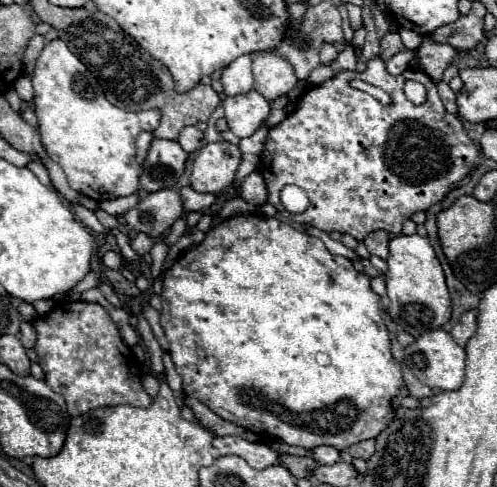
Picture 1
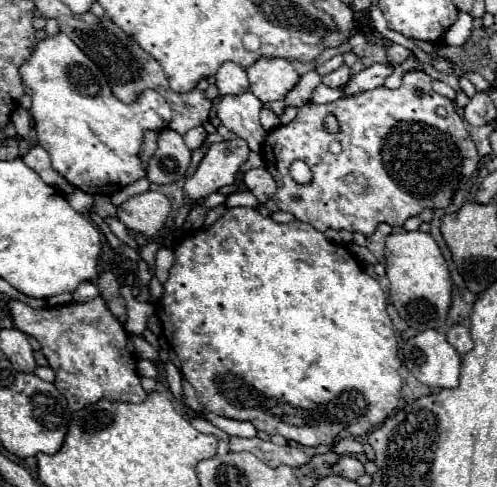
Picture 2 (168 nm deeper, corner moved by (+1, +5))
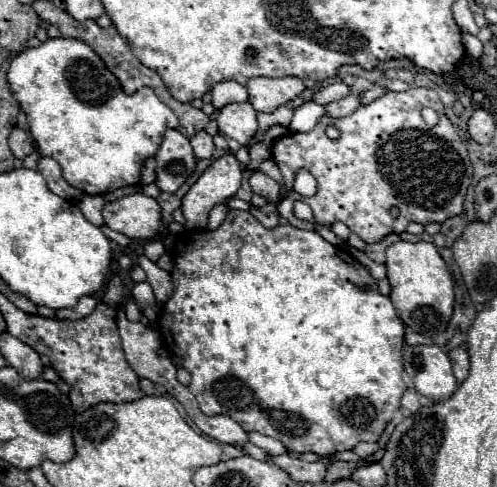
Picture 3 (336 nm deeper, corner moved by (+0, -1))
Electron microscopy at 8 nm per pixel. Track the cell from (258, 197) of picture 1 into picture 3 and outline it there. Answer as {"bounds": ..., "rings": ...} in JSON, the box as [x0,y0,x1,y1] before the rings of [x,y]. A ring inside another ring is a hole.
{"bounds":[249,172,281,204],"rings":[[[253,172],[251,178],[249,178],[249,186],[251,186],[251,190],[253,190],[255,194],[263,196],[267,202],[273,202],[273,204],[275,204],[275,202],[279,200],[279,190],[281,190],[281,186],[279,186],[273,178],[265,176],[263,172]]]}

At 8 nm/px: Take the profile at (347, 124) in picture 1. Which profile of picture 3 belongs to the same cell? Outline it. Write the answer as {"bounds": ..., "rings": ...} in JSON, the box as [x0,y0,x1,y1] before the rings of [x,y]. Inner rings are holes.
{"bounds":[273,86,473,242],"rings":[[[411,86],[405,92],[389,92],[377,100],[373,100],[367,106],[357,108],[351,116],[345,118],[329,118],[323,116],[317,126],[311,132],[291,132],[281,136],[273,144],[273,160],[283,172],[287,196],[277,202],[277,210],[283,218],[289,220],[291,226],[303,228],[303,230],[315,230],[313,224],[297,220],[293,216],[293,202],[303,200],[311,206],[315,224],[319,226],[331,226],[335,222],[343,222],[353,234],[357,234],[363,242],[379,242],[387,234],[405,232],[409,222],[445,222],[451,216],[457,216],[463,212],[463,200],[467,194],[467,188],[471,184],[473,166],[467,154],[467,146],[445,116],[443,104],[433,88],[417,88]],[[421,108],[433,108],[439,114],[439,124],[429,128],[425,120],[421,118]],[[329,124],[335,124],[341,130],[339,140],[329,140],[325,136],[325,128]],[[299,168],[307,168],[319,182],[319,190],[315,196],[305,198],[293,190],[293,178]],[[391,208],[399,208],[399,216],[391,216]]]}

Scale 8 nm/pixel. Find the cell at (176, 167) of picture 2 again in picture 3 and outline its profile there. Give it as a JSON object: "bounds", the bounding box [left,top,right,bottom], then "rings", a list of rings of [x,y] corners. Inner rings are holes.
{"bounds":[155,130,193,192],"rings":[[[167,130],[163,142],[155,154],[157,180],[155,184],[163,192],[177,192],[177,188],[193,172],[193,150],[189,138],[177,130]]]}

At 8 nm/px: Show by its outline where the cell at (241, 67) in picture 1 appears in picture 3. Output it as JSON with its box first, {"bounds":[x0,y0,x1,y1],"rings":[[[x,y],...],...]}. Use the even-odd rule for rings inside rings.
{"bounds":[211,80,247,110],"rings":[[[223,80],[223,82],[213,86],[211,96],[213,96],[213,106],[219,110],[231,102],[245,102],[247,88],[235,80]]]}

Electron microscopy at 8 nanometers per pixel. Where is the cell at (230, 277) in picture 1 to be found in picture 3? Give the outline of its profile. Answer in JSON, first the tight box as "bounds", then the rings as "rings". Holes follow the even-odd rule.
{"bounds":[161,210,407,454],"rings":[[[229,210],[223,224],[217,230],[189,230],[177,236],[173,246],[173,296],[163,306],[161,314],[161,330],[163,338],[169,344],[173,356],[181,360],[181,366],[191,374],[189,390],[199,402],[203,414],[225,414],[233,418],[237,424],[243,426],[245,432],[259,432],[281,440],[289,450],[303,454],[303,452],[317,452],[317,454],[335,454],[343,450],[351,450],[357,442],[377,442],[381,432],[385,430],[387,422],[393,420],[395,412],[401,406],[401,394],[407,388],[403,382],[403,324],[397,318],[397,312],[391,300],[379,294],[373,276],[349,254],[339,256],[339,250],[325,242],[317,232],[299,230],[291,224],[275,226],[267,230],[251,212],[243,210]]]}

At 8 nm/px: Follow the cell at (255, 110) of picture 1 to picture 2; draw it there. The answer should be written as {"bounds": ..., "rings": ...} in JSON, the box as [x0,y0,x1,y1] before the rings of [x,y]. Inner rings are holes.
{"bounds":[216,92,266,152],"rings":[[[244,92],[238,96],[222,96],[216,106],[216,114],[220,122],[236,136],[244,138],[250,150],[254,152],[262,148],[266,138],[266,130],[258,120],[260,110],[262,110],[262,102],[252,92]]]}

